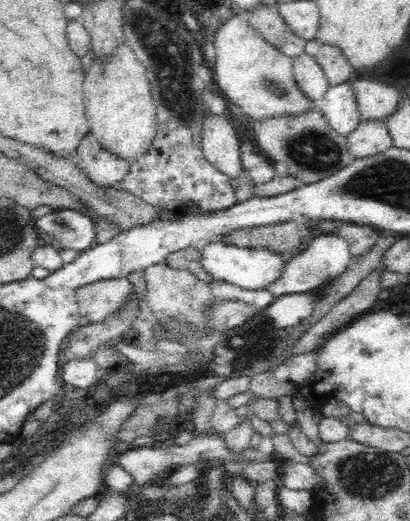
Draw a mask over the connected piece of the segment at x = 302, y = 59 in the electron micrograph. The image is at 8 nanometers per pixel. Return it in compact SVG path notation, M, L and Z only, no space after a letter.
M303 51L293 58L292 65L298 86L305 91L305 95L321 103L330 86L321 65L315 61L315 57Z

